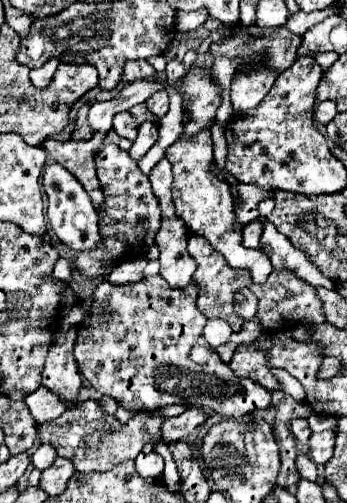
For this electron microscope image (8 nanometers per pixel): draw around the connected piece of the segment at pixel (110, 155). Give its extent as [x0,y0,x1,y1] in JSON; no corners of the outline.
[74,145,160,279]

